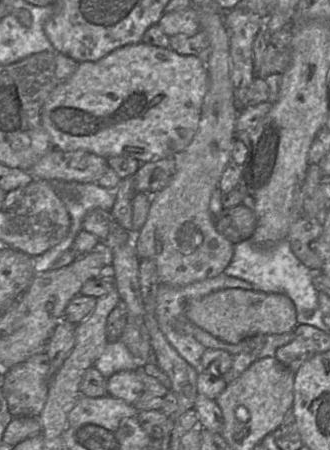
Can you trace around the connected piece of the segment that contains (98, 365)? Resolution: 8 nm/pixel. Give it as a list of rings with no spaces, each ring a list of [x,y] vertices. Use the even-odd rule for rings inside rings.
[[[116,340],[107,342],[104,351],[94,362],[93,367],[108,379],[120,371],[135,371],[138,367],[138,360],[135,359],[123,342]]]

